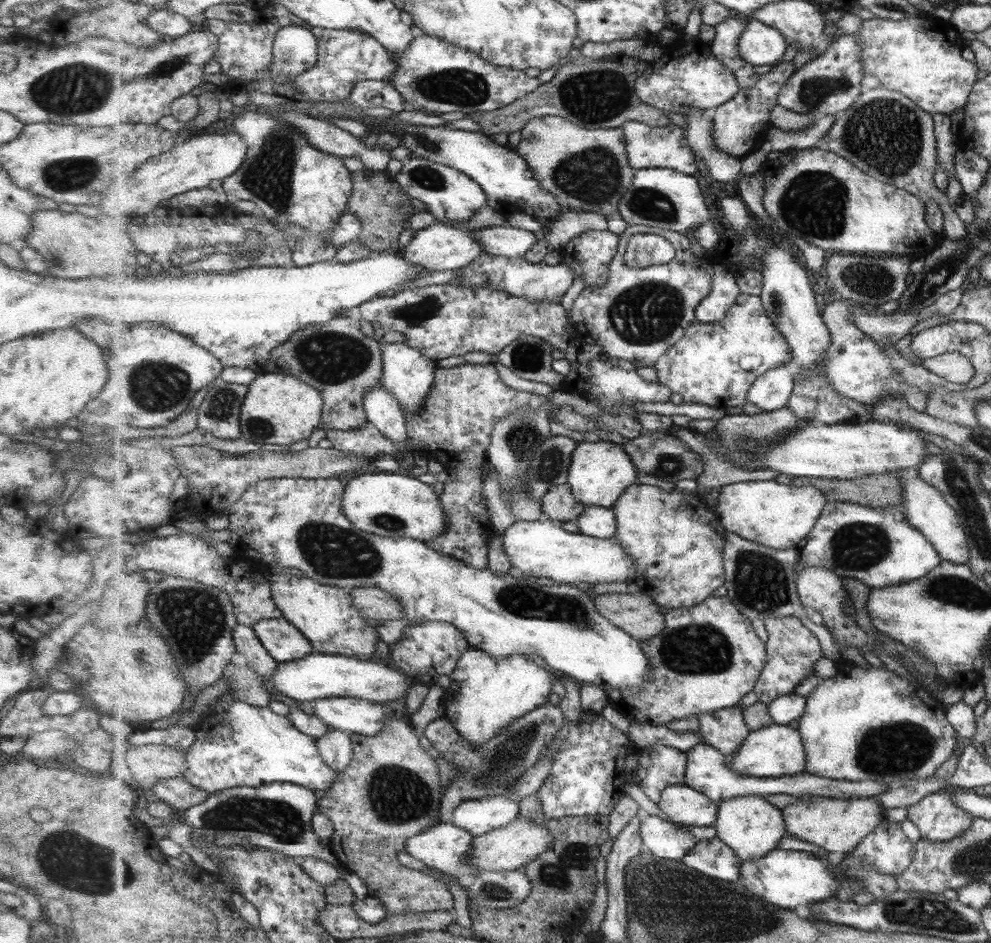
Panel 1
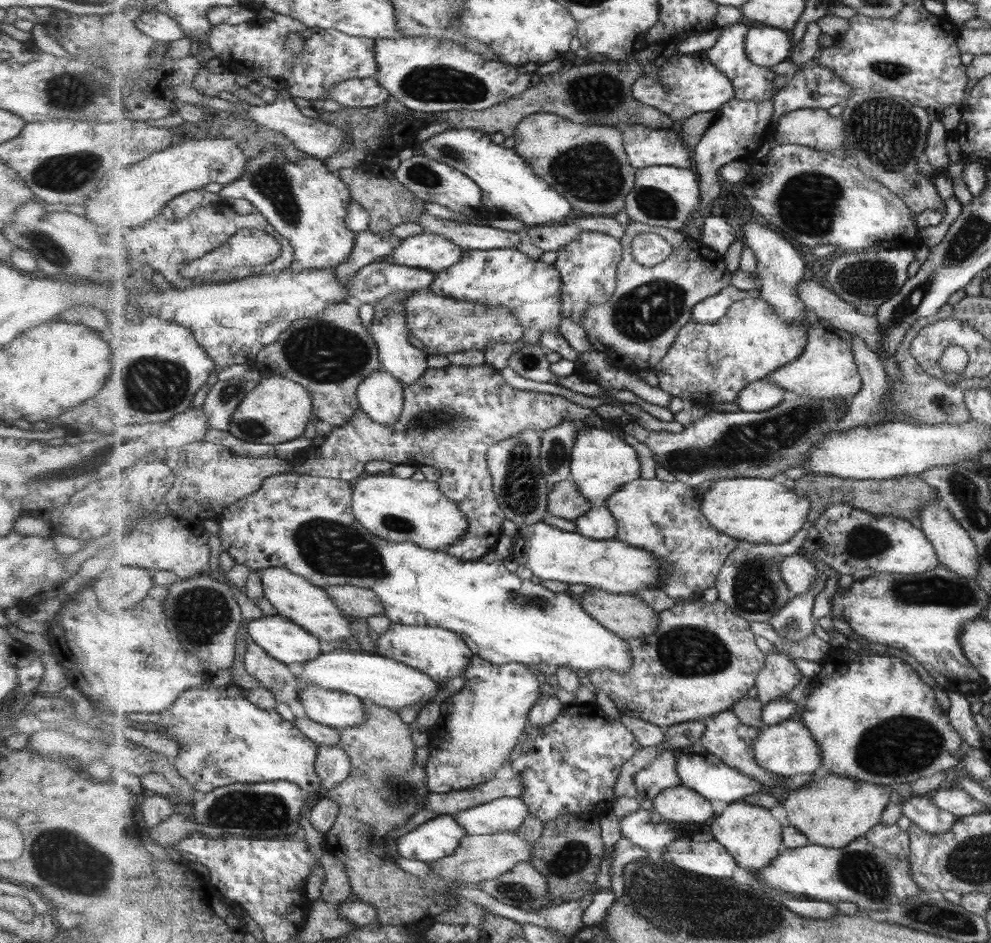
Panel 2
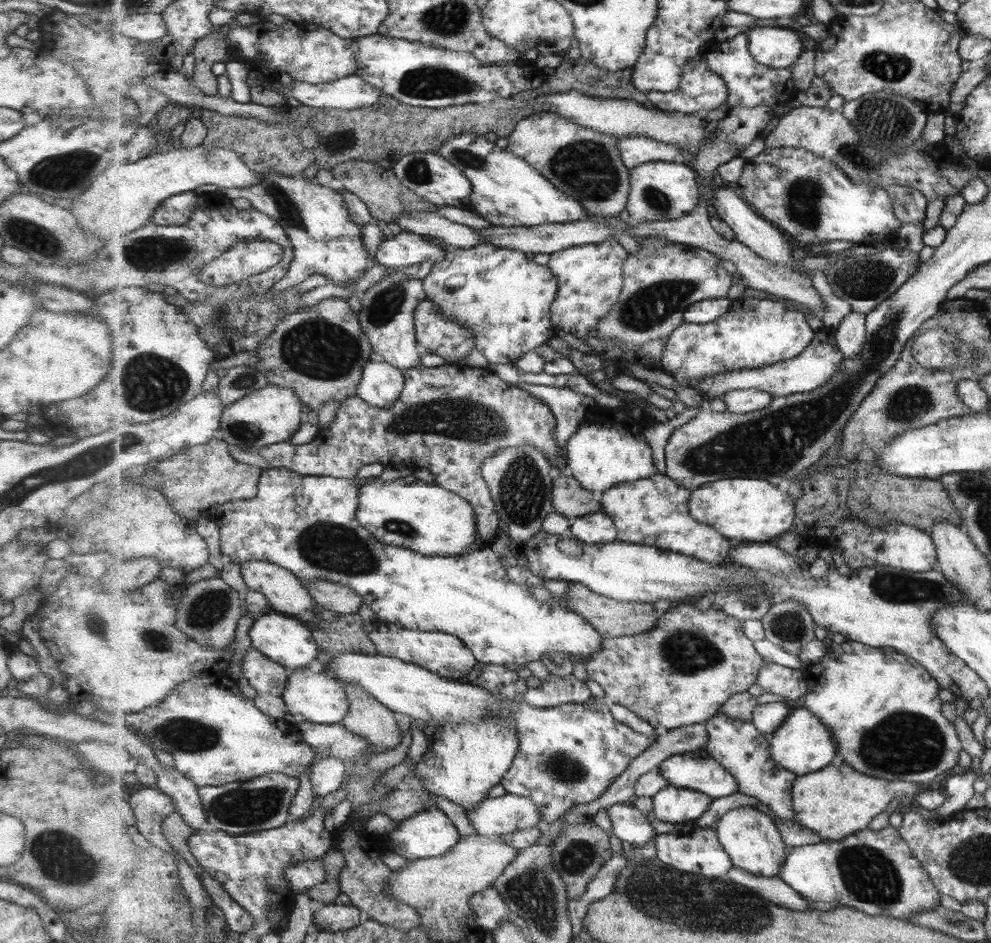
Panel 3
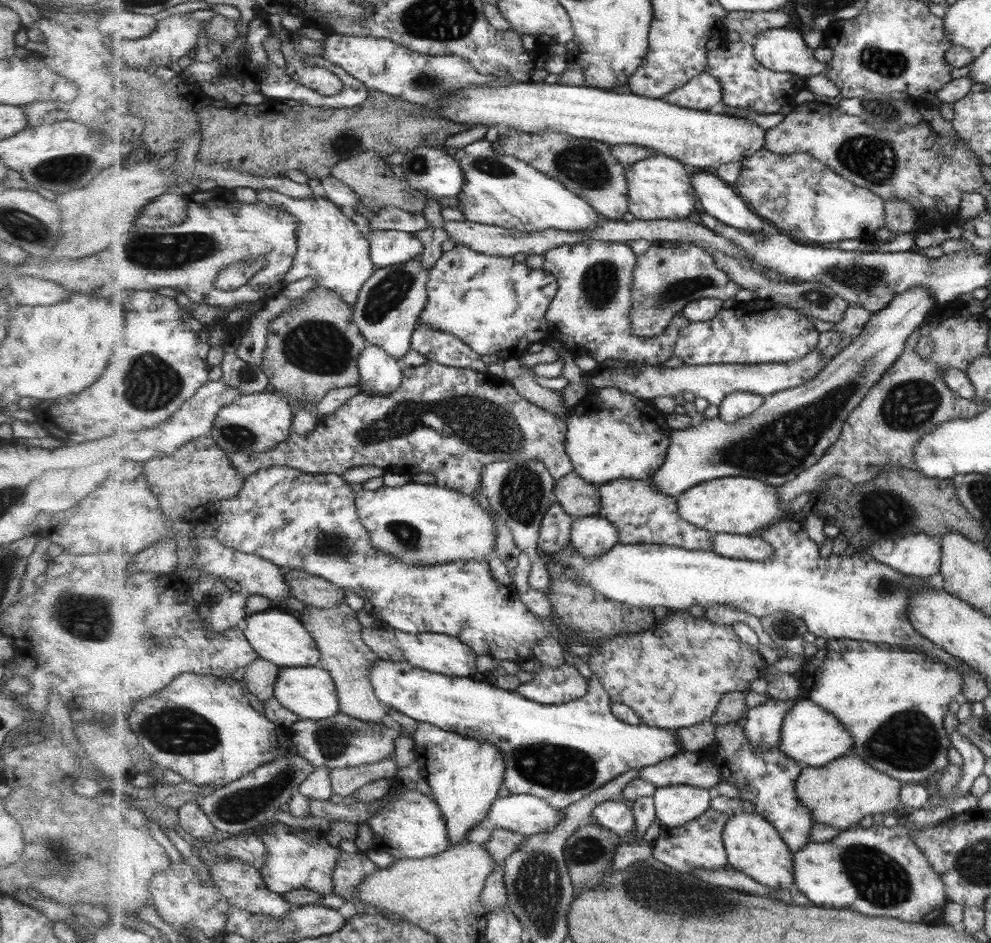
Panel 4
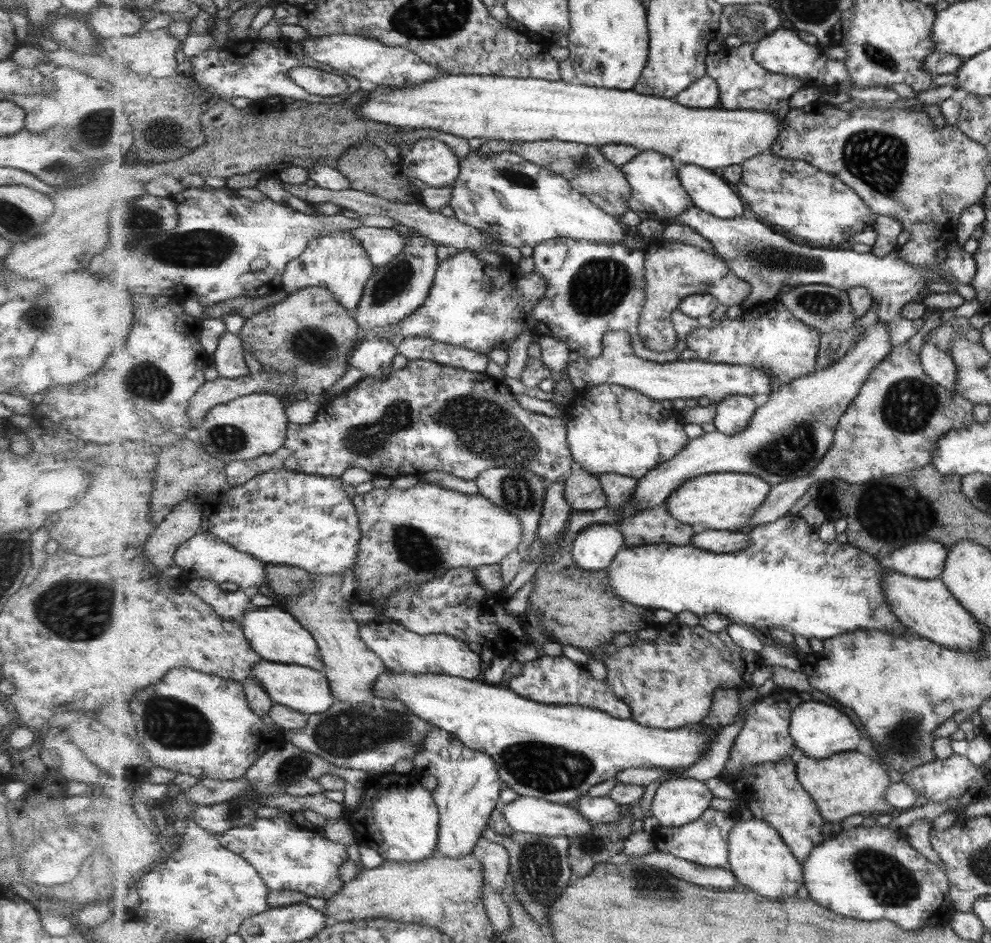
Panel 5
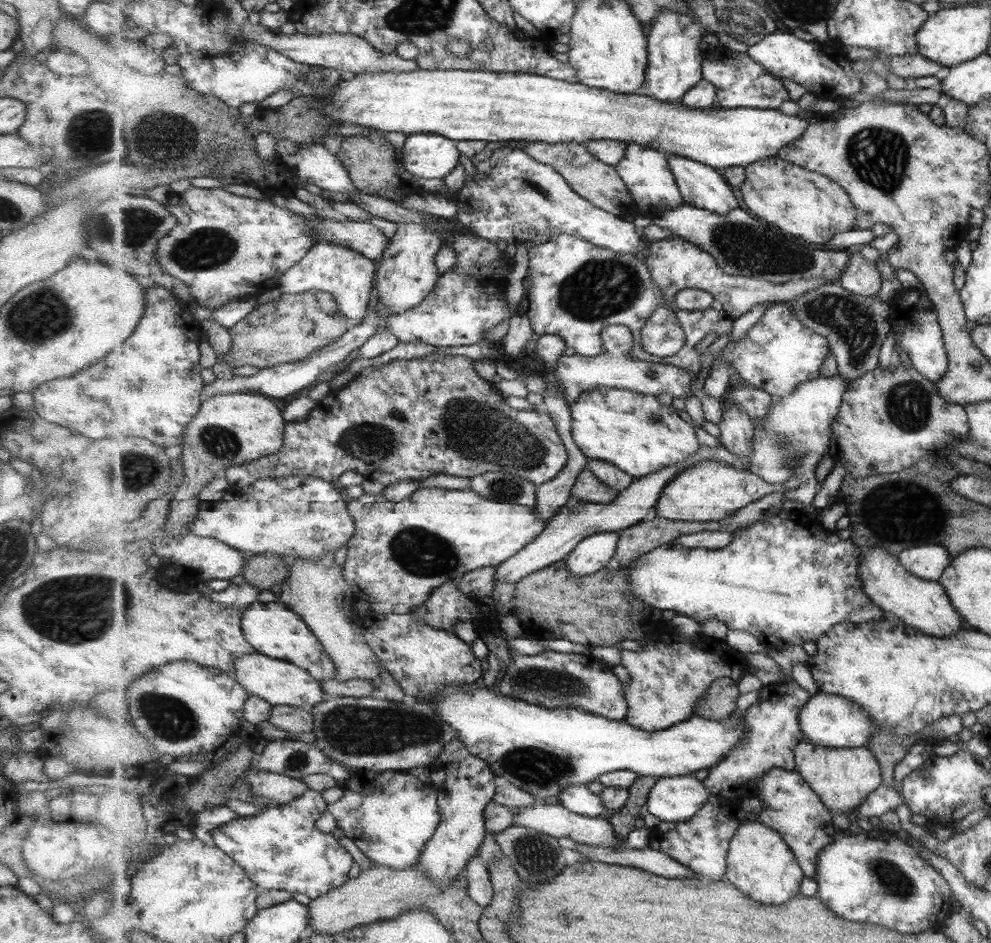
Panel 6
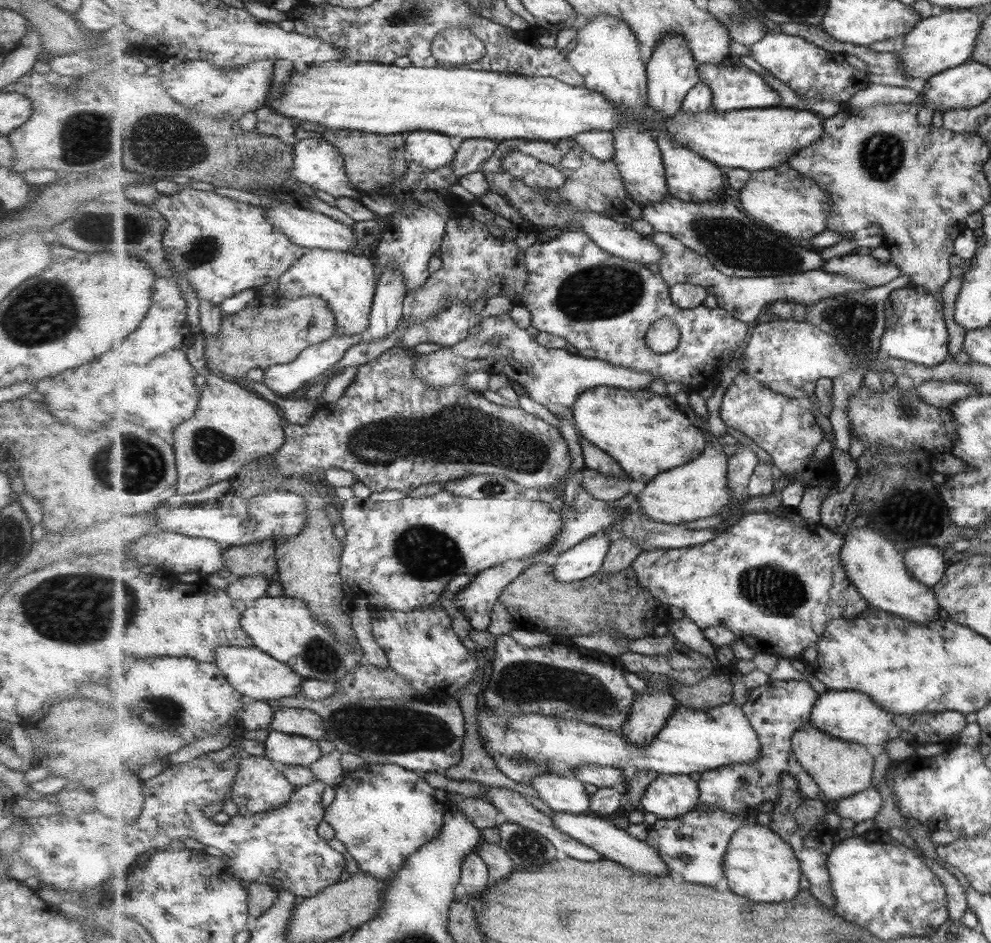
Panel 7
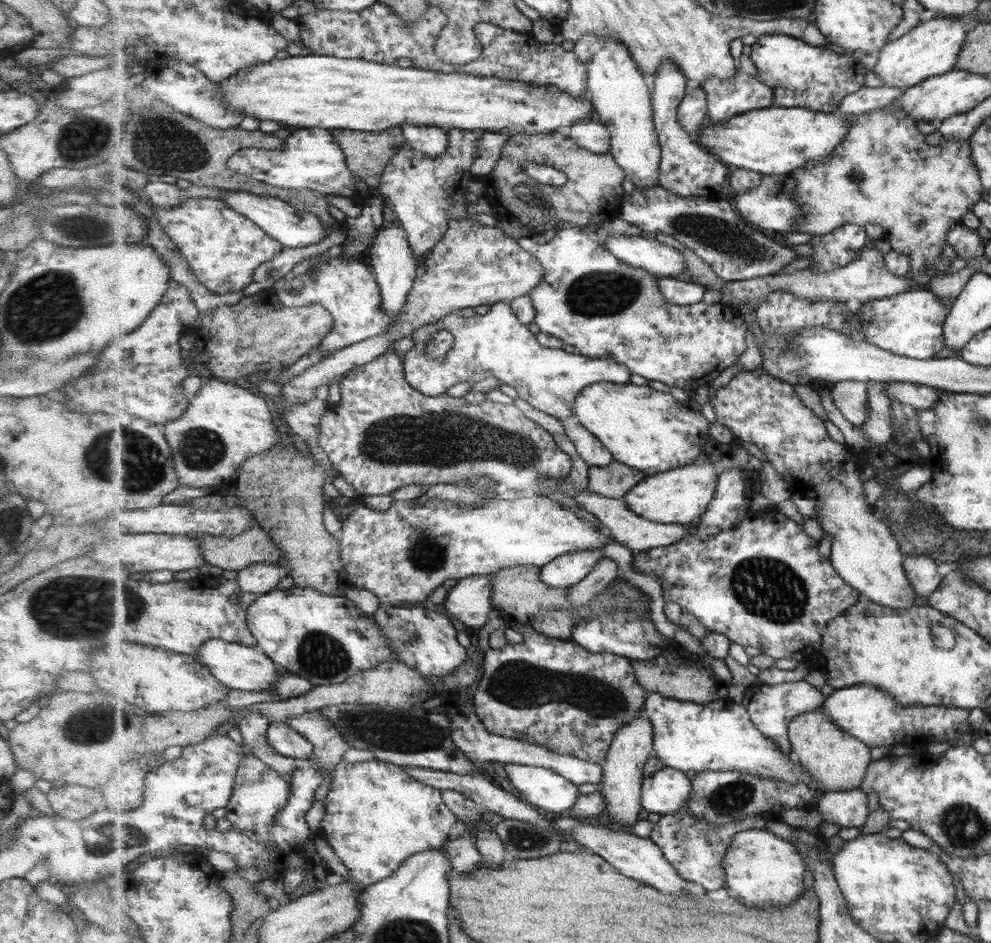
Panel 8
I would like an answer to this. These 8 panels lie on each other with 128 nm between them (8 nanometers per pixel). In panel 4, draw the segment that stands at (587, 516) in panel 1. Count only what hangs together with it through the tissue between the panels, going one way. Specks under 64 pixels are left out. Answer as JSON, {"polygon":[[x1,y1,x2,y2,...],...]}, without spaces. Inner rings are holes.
{"polygon":[[600,515,582,517,573,523,571,543,587,559,608,553,620,542,618,527]]}

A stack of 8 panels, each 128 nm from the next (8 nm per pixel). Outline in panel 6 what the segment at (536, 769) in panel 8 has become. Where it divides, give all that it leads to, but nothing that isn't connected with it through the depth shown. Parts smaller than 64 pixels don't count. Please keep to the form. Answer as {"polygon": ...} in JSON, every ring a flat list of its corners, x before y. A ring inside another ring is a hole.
{"polygon":[[586,785,569,786,557,794,562,806,565,806,574,814,586,815,590,818,605,818,605,814,611,814,602,800,602,796,595,794]]}

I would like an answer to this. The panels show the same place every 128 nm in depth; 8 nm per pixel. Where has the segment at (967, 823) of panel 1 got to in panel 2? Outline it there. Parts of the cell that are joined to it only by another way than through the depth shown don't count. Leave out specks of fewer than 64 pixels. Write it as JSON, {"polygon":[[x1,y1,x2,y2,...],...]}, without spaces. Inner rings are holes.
{"polygon":[[931,794,911,796,903,803,901,811,912,823,930,834,944,834,960,821,957,815,939,809]]}

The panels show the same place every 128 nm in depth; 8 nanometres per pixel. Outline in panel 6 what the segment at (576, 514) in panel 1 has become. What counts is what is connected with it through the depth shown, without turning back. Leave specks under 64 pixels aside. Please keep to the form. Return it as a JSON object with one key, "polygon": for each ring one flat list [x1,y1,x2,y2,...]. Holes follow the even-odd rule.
{"polygon":[[585,470,577,477,572,496,585,502,609,503,619,496,619,492,597,478,593,471]]}

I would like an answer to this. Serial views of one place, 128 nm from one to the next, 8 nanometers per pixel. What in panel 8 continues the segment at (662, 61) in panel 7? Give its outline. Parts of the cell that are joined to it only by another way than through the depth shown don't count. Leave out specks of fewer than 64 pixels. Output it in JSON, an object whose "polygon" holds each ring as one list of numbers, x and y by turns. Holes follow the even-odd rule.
{"polygon":[[665,61,659,67,659,73,654,73,654,91,652,102,654,103,654,126,658,130,659,140,662,144,662,162,660,184,663,188,685,197,720,197,719,192,723,190,727,182,727,166,717,156,708,152,691,136,687,129,679,121,679,105,690,90,689,79,683,73,681,67,673,61]]}

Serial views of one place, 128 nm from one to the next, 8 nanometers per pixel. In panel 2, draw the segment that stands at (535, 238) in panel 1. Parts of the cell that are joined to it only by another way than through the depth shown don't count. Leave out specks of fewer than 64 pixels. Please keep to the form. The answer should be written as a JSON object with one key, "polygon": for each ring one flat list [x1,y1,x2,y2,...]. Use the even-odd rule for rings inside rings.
{"polygon":[[425,213,419,218,424,230,429,230,443,237,450,238,466,250,497,250,517,248,519,242,529,240,527,232,516,233,489,225,474,225,441,219,433,214]]}

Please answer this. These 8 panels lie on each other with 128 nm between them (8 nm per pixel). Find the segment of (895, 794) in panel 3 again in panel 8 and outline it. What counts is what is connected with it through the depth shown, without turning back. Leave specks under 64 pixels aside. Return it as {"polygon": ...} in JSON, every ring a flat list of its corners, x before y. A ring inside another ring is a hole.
{"polygon":[[823,706,815,708,813,712,797,715,789,724,788,735,792,746,791,758,799,760,799,764,807,770,821,791,841,792,862,786,867,770,874,761,871,758,871,747,841,730]]}

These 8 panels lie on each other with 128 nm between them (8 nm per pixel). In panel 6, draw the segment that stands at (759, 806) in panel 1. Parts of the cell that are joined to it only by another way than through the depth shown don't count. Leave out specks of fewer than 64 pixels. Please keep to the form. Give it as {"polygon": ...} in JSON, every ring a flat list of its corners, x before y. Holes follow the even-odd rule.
{"polygon":[[747,820,738,829,728,850,728,868,725,878,751,894,763,904,783,904,801,894,801,882,806,875,783,836,759,820]]}

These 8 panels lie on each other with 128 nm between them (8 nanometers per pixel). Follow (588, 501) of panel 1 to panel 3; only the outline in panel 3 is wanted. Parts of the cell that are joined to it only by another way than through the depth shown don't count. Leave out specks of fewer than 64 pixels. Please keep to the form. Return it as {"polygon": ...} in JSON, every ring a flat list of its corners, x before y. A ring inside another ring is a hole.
{"polygon":[[583,420,566,446,566,458,567,468,572,475,591,492,602,493,619,484,641,481,659,472,655,467,653,448,645,438,645,431,633,434,630,421,624,424,618,420,617,424,593,424]]}

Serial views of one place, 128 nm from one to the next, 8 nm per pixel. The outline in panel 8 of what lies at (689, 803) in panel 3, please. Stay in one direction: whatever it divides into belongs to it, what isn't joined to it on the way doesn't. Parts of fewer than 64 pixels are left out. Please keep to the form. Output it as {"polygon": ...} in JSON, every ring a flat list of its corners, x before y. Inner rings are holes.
{"polygon":[[665,767,642,784,642,808,660,816,687,809,693,781,683,770]]}

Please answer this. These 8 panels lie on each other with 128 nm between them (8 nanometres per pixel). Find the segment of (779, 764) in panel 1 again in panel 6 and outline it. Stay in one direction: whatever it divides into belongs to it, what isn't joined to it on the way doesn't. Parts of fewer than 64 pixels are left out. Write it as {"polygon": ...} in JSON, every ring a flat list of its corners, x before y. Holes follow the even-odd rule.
{"polygon":[[820,691,803,706,799,722,805,732,804,738,815,742,815,746,827,746,827,748,867,747,871,743,871,737,875,737,875,733,879,732,879,729,883,729,877,727,871,714,867,714,867,710,863,710,863,706,851,702,851,698]]}

